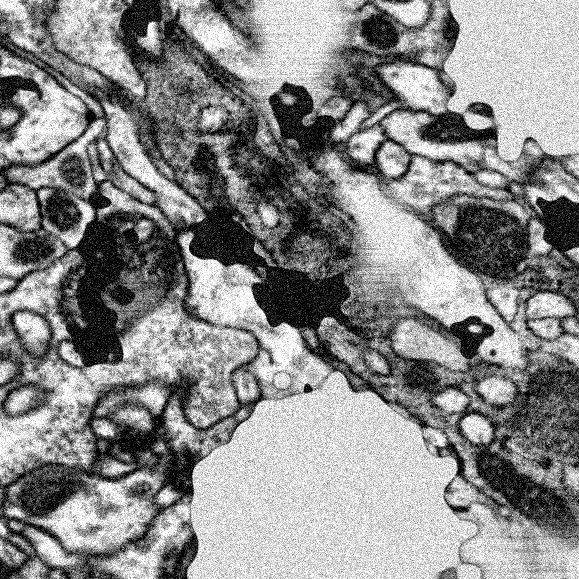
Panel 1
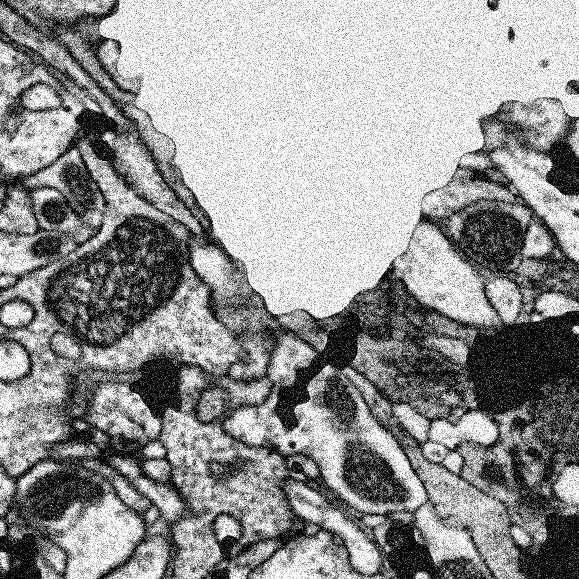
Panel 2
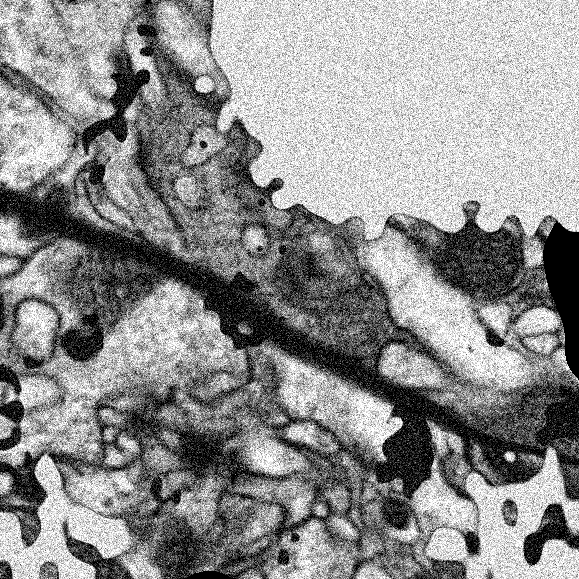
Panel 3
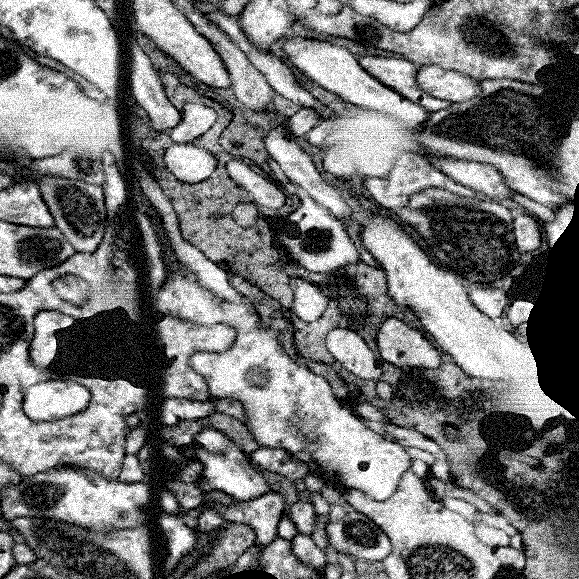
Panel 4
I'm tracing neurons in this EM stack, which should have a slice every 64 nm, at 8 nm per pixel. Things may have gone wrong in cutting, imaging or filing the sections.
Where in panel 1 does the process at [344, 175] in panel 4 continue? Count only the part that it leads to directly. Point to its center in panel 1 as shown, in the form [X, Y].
[361, 148]

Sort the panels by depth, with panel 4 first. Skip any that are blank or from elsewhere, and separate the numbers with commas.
4, 3, 1, 2

